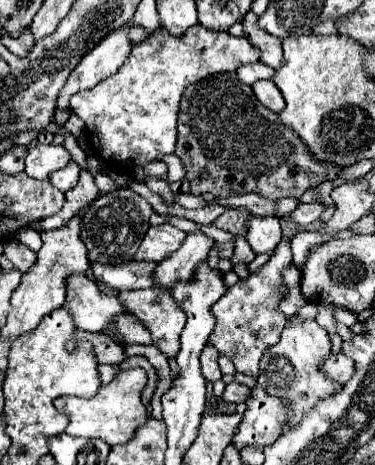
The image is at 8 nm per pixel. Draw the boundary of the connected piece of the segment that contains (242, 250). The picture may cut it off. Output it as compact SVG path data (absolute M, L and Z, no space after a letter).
M234 236L236 238L236 246L234 246L234 256L230 258L230 262L236 266L236 264L244 264L244 266L248 266L254 258L256 258L256 254L250 250L250 246L248 246L248 242L242 238L242 236Z

